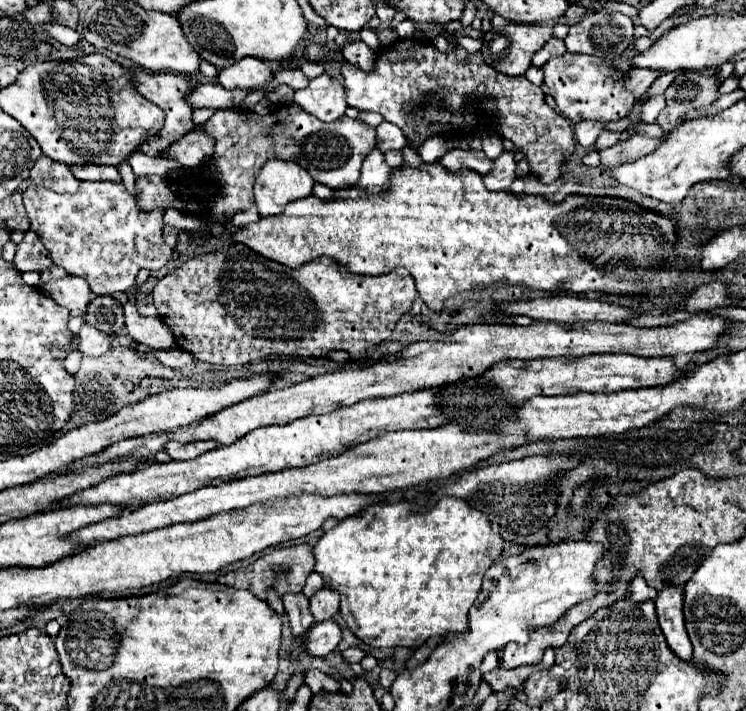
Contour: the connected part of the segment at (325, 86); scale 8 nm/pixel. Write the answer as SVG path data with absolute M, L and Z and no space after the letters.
M322 74L310 80L310 86L296 90L294 104L298 104L304 112L316 116L322 122L334 122L344 116L346 110L346 92L340 80Z

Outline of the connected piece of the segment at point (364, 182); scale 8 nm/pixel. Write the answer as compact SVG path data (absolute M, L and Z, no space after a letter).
M374 148L362 164L362 176L358 184L364 186L366 192L382 192L390 186L390 174L392 168L384 162L384 154L376 152Z

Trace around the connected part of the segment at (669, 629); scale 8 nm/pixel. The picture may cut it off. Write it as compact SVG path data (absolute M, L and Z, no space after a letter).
M664 588L656 600L656 616L668 648L684 662L692 660L692 644L684 628L682 588Z

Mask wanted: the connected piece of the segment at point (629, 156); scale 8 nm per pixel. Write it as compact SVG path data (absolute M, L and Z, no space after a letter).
M636 134L626 142L618 142L612 148L602 150L600 152L600 166L606 170L612 170L614 166L620 166L624 162L634 162L634 160L650 154L652 150L656 150L656 146L660 142L662 142L660 138L654 140L654 138L648 138L644 134Z

